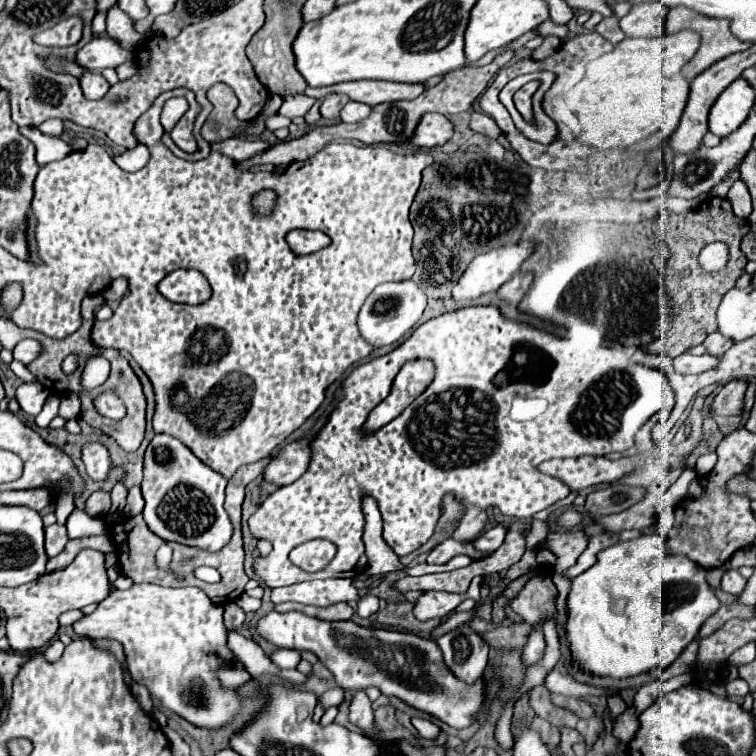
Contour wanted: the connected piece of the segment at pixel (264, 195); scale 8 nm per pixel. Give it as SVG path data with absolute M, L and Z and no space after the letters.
M263 190L255 194L252 198L252 204L255 204L257 212L269 212L275 205L277 195L271 190Z

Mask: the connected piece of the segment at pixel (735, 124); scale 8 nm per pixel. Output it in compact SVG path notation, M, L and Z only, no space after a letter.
M737 78L723 90L719 100L715 100L709 116L709 130L721 138L735 132L747 120L753 100L755 88L745 78Z

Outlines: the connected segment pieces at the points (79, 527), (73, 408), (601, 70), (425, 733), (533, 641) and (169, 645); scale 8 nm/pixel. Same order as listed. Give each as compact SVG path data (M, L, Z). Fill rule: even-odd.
M75 508L67 520L67 536L69 540L77 540L77 538L87 538L87 536L97 536L97 534L109 534L109 526L107 522L97 516L89 516L83 510Z
M65 394L61 398L61 406L59 406L59 416L65 420L75 420L79 418L79 396L75 394Z
M683 30L657 38L625 38L613 52L587 64L583 80L567 92L565 102L579 120L577 140L599 150L627 148L667 126L667 136L679 126L689 98L683 66L695 56L699 34Z
M411 718L411 722L423 738L437 738L439 736L439 726L435 726L433 722L429 722L425 718Z
M543 624L533 627L522 654L522 660L526 665L533 665L541 661L545 650L545 640L542 631Z
M133 584L129 590L111 592L97 610L73 624L73 630L83 638L113 638L123 644L129 672L135 682L149 688L165 708L177 712L185 720L201 728L219 728L227 724L239 708L235 692L219 692L215 680L211 680L211 668L227 668L227 664L241 666L241 662L227 648L227 628L223 624L223 606L213 604L199 588L163 588L157 584ZM193 690L201 690L195 696Z

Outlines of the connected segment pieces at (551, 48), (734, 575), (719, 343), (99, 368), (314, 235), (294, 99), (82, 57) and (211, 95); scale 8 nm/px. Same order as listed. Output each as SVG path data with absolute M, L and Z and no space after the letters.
M556 36L545 37L542 45L533 51L532 58L536 60L542 60L543 58L553 54L553 52L555 52L555 50L557 50L560 45L561 40Z
M737 570L725 572L725 576L723 576L723 580L721 580L721 588L723 588L727 594L733 594L733 596L739 596L739 594L745 590L745 584L747 584L747 580L745 580Z
M713 332L713 334L709 334L709 336L705 338L703 344L707 346L709 354L713 354L713 356L723 356L723 354L733 346L733 340L727 338L727 336L723 336L721 332Z
M93 356L87 360L87 366L83 370L83 386L85 388L97 388L101 386L109 376L109 362L103 356Z
M293 230L287 234L287 242L291 246L291 250L297 256L305 256L305 254L313 254L325 246L331 244L331 238L323 232L311 232L311 230Z
M287 96L287 98L283 98L283 106L279 108L279 112L281 114L285 114L285 116L289 116L290 119L294 119L296 117L303 117L303 114L313 106L313 98L307 98L307 96Z
M93 38L75 54L75 62L85 70L117 68L129 60L133 60L133 54L121 48L113 38Z
M225 84L211 86L207 92L207 98L213 104L213 112L209 114L201 132L209 144L235 138L239 136L239 132L243 132L243 128L249 128L249 122L237 120L233 114L237 108L237 98L233 96L229 86Z

